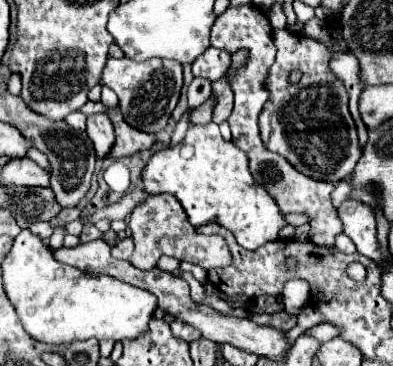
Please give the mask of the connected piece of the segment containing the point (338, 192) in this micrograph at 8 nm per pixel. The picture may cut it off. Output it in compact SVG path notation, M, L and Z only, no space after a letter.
M342 180L342 182L336 182L336 188L332 192L332 204L337 209L342 202L350 198L350 182Z

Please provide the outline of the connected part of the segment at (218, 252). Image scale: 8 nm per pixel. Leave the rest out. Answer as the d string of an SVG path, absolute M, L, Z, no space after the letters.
M172 194L148 196L144 202L140 202L140 206L136 206L128 224L130 224L134 246L136 246L128 262L132 262L132 266L140 270L150 270L156 264L156 260L164 254L174 256L176 260L188 260L192 264L198 264L204 270L224 268L224 266L230 266L232 262L232 254L226 240L222 236L196 234L194 226L188 222L184 214L184 208Z

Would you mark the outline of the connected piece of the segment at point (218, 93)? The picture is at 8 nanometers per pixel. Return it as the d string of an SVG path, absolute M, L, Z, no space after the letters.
M228 76L212 82L212 96L214 96L214 116L212 120L216 124L222 124L230 118L230 112L232 112L232 104L234 104L234 98L232 98L232 90L228 86Z

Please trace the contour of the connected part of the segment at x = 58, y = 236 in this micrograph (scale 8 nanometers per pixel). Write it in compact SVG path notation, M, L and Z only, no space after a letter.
M64 227L54 228L54 232L51 237L47 240L47 245L52 250L57 250L63 246L64 237L67 234L67 231Z

